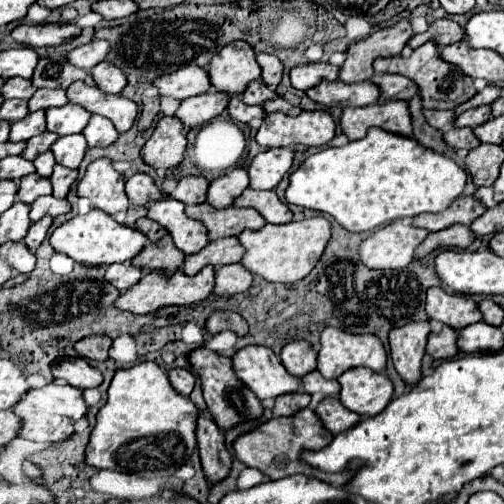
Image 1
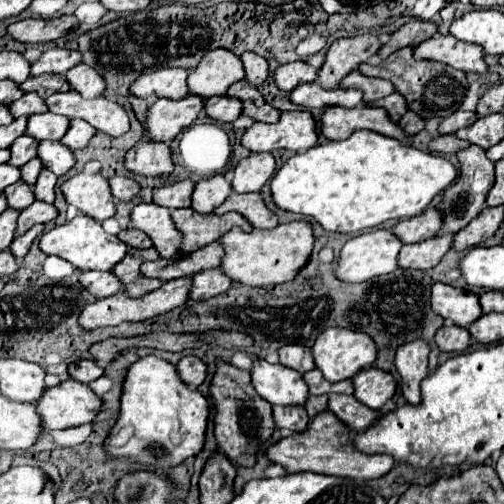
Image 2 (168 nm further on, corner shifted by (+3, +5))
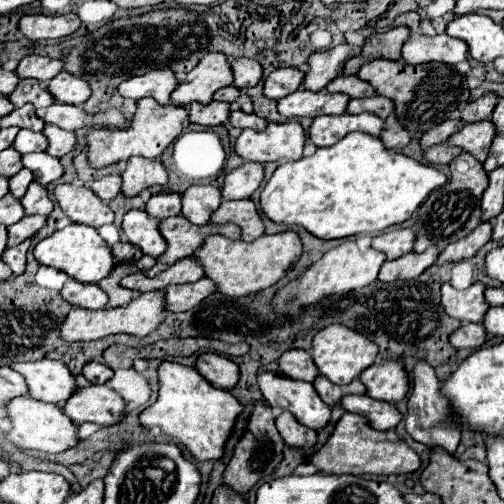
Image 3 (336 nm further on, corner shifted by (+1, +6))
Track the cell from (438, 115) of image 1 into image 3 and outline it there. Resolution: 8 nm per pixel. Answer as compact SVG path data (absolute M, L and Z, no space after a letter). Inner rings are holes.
M390 114L384 122L384 130L380 134L382 142L386 144L386 148L390 150L402 150L404 146L408 146L410 142L410 134L408 130L396 120L396 114Z

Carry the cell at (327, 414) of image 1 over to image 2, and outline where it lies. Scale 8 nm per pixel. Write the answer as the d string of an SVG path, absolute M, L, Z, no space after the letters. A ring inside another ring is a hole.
M338 393L330 395L328 409L340 421L344 421L350 427L350 431L354 431L354 433L366 431L372 423L376 423L382 417L380 411L374 411L374 409L366 407L354 395L338 395Z

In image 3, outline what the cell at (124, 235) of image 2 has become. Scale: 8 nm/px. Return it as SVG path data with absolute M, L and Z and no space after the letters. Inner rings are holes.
M118 242L112 246L112 254L116 256L116 260L138 260L142 256L140 248L134 248L134 244L128 242Z

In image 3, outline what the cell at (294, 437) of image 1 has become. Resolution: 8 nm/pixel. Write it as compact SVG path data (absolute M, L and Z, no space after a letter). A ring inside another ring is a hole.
M348 414L338 420L334 432L326 440L326 444L308 456L308 462L312 462L320 472L324 474L406 474L420 468L418 454L408 448L396 432L378 432L368 426L366 418L360 414Z

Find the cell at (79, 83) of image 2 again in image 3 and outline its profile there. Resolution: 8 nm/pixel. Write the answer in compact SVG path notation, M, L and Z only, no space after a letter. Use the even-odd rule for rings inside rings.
M60 72L56 78L52 78L48 82L48 90L58 102L64 104L82 104L92 94L90 84L78 76L72 76L70 72Z

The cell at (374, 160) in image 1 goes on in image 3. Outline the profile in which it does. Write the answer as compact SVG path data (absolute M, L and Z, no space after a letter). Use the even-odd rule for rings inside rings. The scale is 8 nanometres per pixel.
M352 132L334 146L318 148L312 156L280 164L266 182L260 204L270 220L302 224L314 236L330 240L400 224L442 184L446 174L438 168L388 150L376 136Z

